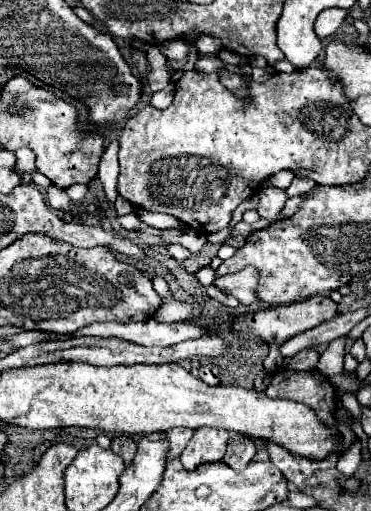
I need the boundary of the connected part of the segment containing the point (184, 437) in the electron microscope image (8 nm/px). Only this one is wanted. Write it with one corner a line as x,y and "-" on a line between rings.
175,428
175,430
169,430
169,432
167,432
167,440
169,440
167,460
179,458
181,452
185,450
187,442
191,440
191,436
193,436
193,430
189,430
189,428

